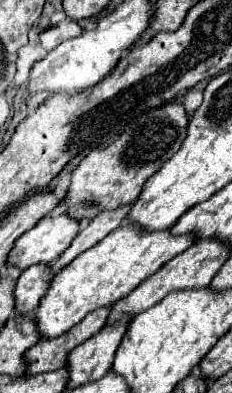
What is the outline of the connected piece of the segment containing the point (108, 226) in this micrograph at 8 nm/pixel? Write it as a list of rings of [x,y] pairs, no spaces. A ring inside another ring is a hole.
[[[123,205],[123,207],[117,207],[113,211],[103,211],[101,215],[97,215],[71,243],[71,247],[55,261],[55,265],[51,265],[53,271],[59,271],[63,267],[67,267],[77,255],[81,255],[83,251],[91,249],[93,245],[97,245],[105,235],[109,235],[113,229],[117,229],[125,219],[127,219],[127,213],[129,213],[131,205]]]

